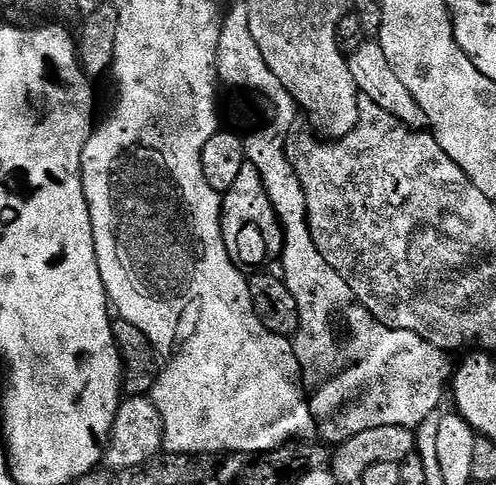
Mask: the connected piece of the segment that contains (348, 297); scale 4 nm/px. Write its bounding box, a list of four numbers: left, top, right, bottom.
[261,161,451,443]

